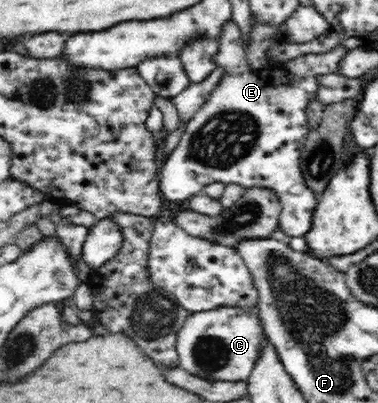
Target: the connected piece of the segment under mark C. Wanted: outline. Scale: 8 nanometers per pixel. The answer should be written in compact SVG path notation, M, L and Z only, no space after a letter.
M218 306L214 310L188 316L178 329L176 349L179 367L211 381L246 381L258 363L260 350L266 344L264 327L255 308Z

